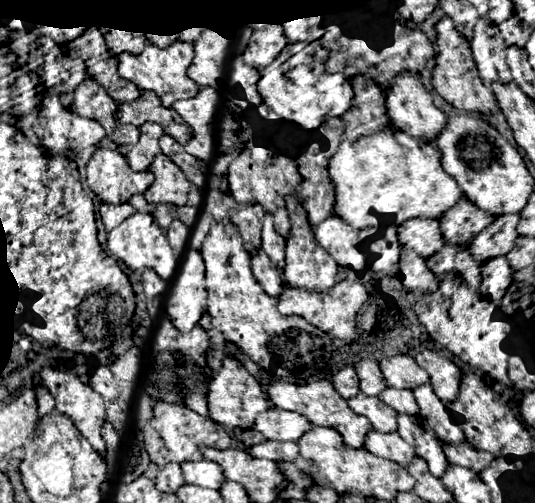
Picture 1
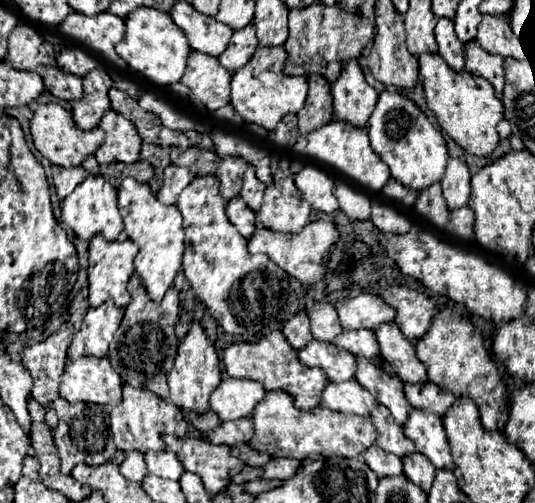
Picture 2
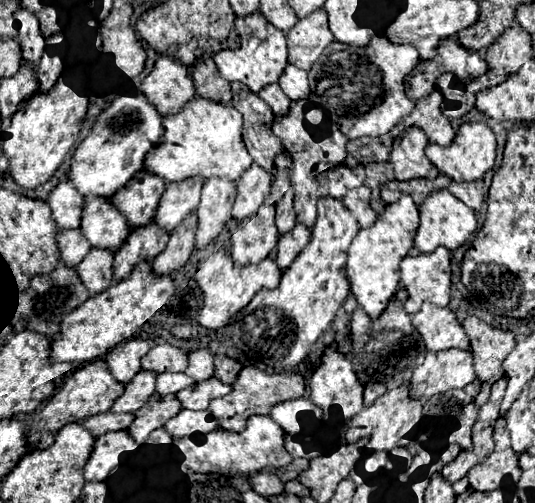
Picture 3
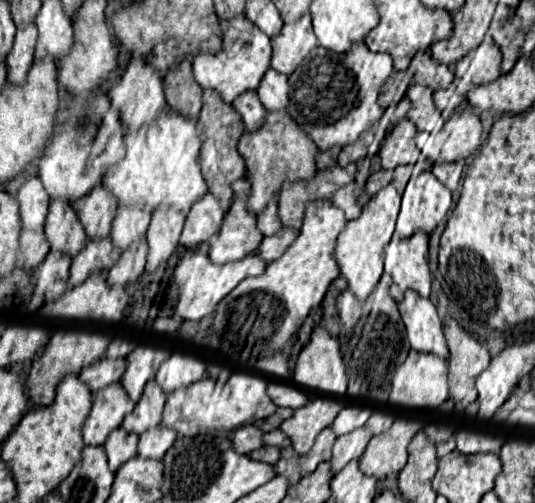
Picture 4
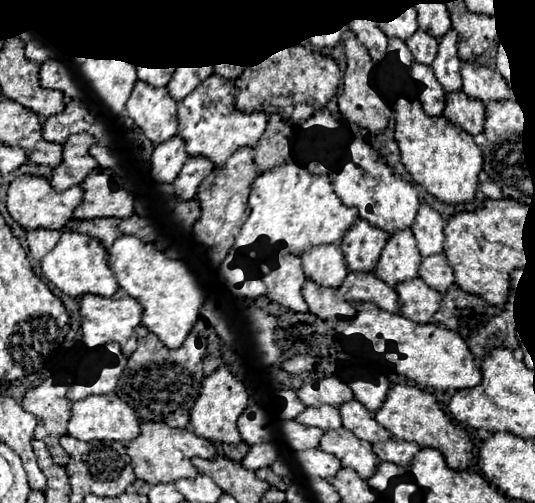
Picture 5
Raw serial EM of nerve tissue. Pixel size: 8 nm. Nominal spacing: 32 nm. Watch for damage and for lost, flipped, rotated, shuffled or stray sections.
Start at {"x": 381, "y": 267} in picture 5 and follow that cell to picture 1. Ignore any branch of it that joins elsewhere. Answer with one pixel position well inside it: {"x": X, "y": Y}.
{"x": 495, "y": 241}

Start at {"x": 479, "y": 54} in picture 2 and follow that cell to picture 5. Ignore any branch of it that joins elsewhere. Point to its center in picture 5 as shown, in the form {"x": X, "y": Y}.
{"x": 470, "y": 115}

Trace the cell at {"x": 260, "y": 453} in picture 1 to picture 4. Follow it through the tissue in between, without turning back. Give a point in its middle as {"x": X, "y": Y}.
{"x": 290, "y": 397}

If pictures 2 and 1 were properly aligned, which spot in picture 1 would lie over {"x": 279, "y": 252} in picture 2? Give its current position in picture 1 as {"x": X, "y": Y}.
{"x": 314, "y": 315}

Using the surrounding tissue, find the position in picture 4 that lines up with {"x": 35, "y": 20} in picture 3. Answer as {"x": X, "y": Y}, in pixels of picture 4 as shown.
{"x": 7, "y": 3}

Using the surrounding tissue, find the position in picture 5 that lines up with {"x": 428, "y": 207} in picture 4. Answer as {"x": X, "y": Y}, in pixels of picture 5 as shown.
{"x": 69, "y": 269}

